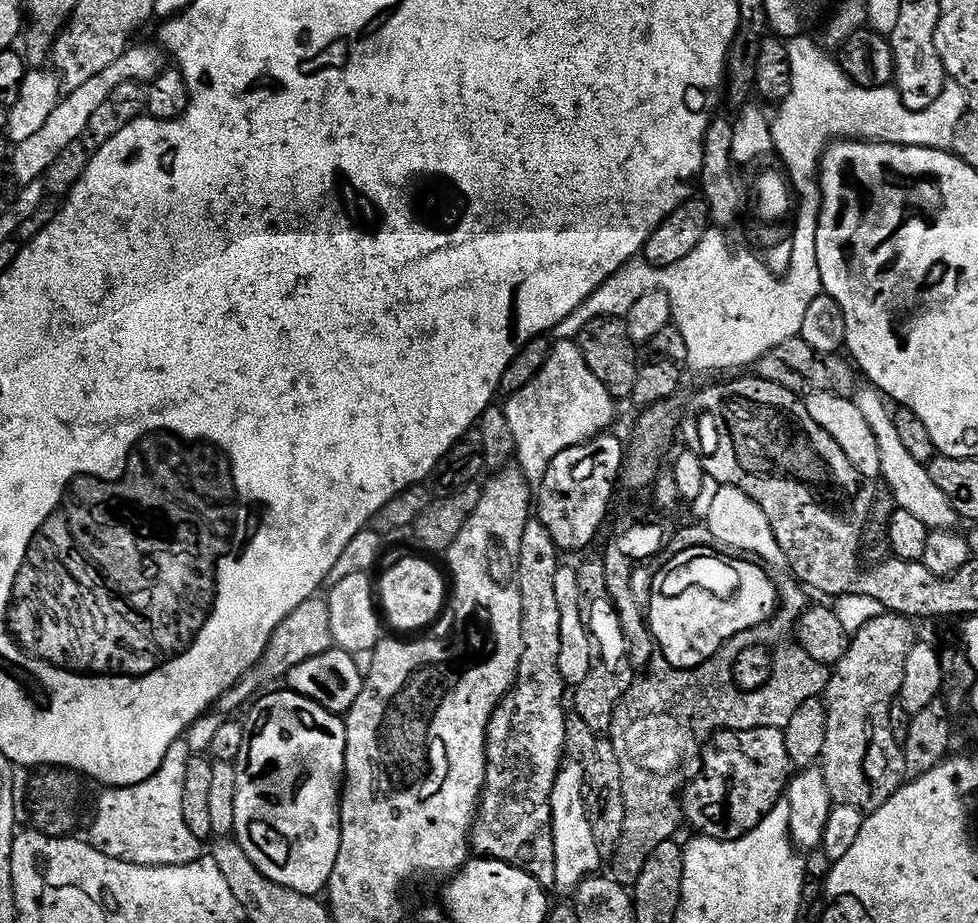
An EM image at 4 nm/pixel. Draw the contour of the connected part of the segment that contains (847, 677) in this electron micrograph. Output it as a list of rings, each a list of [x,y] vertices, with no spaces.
[[[885,611],[884,615],[866,622],[862,630],[851,637],[846,654],[832,668],[832,677],[826,693],[828,722],[826,724],[826,746],[822,757],[822,767],[826,784],[836,804],[859,808],[865,814],[875,813],[885,807],[888,801],[901,791],[905,783],[906,765],[904,750],[898,736],[892,733],[892,704],[897,703],[906,658],[912,647],[918,643],[918,636],[912,629],[913,621],[907,616],[898,616]]]

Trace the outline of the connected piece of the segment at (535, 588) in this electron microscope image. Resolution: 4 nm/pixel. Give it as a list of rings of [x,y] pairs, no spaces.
[[[539,518],[529,519],[526,530],[522,530],[522,550],[518,558],[518,590],[522,590],[522,658],[520,659],[520,669],[516,675],[516,683],[512,685],[511,692],[496,707],[496,713],[492,715],[492,721],[488,727],[488,769],[486,770],[484,795],[480,797],[480,810],[476,813],[476,823],[472,826],[470,841],[471,851],[477,857],[501,860],[507,864],[512,864],[518,870],[533,876],[546,890],[556,888],[556,859],[554,858],[554,834],[552,833],[552,791],[554,790],[554,782],[566,760],[564,747],[566,746],[566,722],[568,721],[566,711],[564,712],[566,685],[558,670],[558,654],[562,650],[562,610],[558,610],[558,594],[554,594],[554,578],[562,567],[562,560],[560,559],[562,559],[561,550],[554,542],[554,538],[550,536],[550,530]]]

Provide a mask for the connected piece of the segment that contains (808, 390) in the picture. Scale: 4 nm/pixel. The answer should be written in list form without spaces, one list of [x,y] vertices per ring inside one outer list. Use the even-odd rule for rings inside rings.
[[[801,338],[782,342],[782,346],[774,346],[774,350],[770,350],[762,359],[756,361],[754,368],[755,371],[760,371],[757,372],[759,379],[774,382],[804,398],[814,394],[851,397],[858,388],[857,373],[854,371],[853,365],[843,355],[819,353]]]

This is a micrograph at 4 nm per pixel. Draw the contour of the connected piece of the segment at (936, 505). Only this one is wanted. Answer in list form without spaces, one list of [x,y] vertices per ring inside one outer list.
[[[864,386],[855,393],[854,399],[858,410],[862,410],[862,418],[866,418],[870,430],[874,430],[874,438],[878,442],[878,454],[882,454],[880,475],[883,483],[888,483],[888,488],[892,491],[893,498],[896,499],[892,499],[895,507],[910,510],[910,514],[922,518],[922,522],[926,522],[926,526],[930,530],[955,529],[958,517],[954,506],[950,506],[950,498],[946,498],[946,494],[942,494],[942,490],[938,490],[938,486],[934,486],[934,478],[930,478],[927,467],[920,464],[918,458],[914,458],[906,451],[902,437],[898,435],[893,413],[891,411],[888,413],[887,406],[889,407],[889,405],[886,403],[885,397],[875,388]]]

